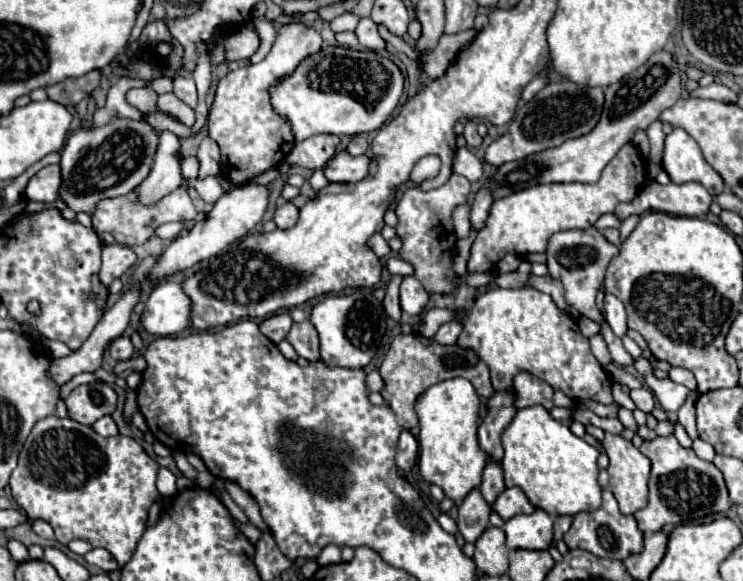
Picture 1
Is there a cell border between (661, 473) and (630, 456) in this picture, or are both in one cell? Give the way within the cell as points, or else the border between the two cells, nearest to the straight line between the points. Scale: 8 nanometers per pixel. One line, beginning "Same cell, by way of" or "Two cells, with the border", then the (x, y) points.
Two cells, with the border (633, 515), (648, 504), (648, 483), (651, 475), (651, 461), (639, 448)

